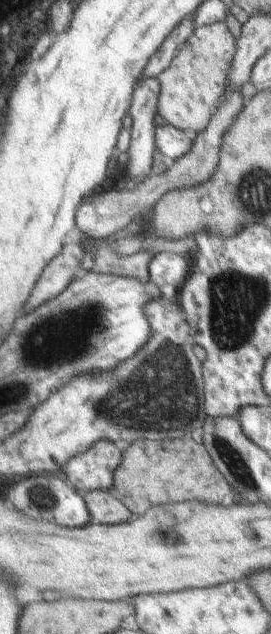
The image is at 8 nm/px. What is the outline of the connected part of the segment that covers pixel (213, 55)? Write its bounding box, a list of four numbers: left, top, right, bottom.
[158,22,238,132]

